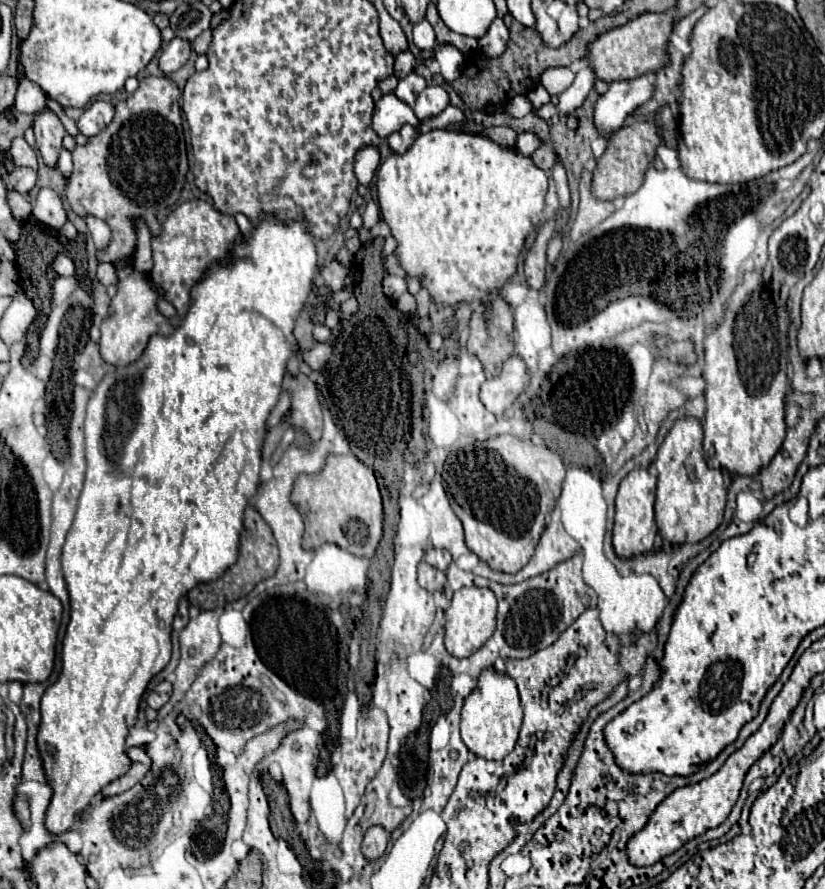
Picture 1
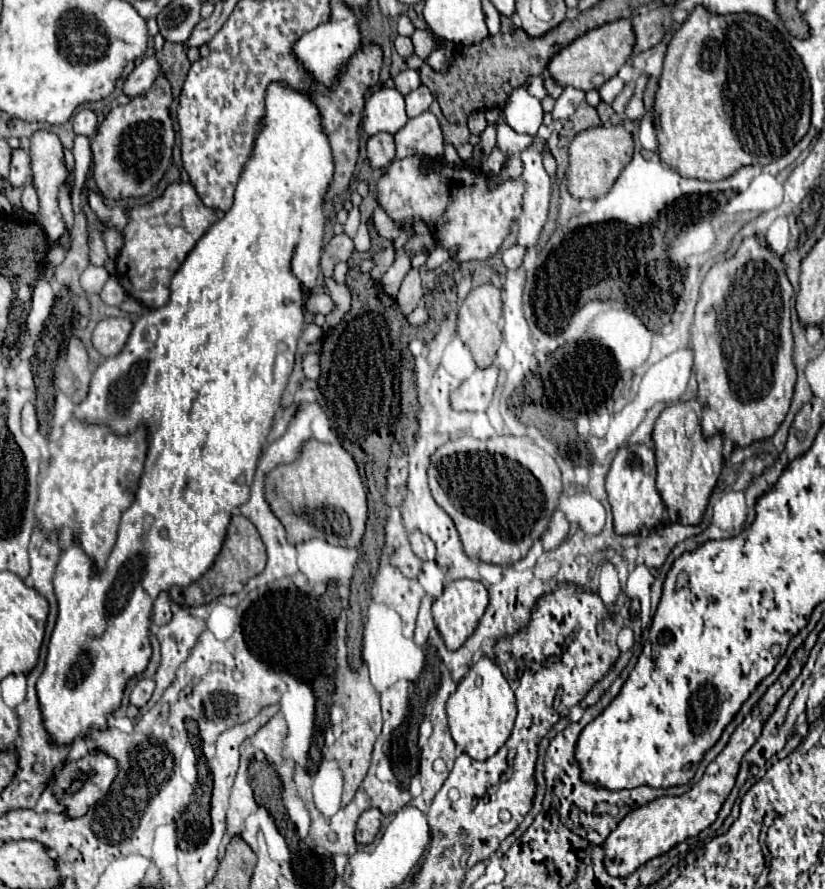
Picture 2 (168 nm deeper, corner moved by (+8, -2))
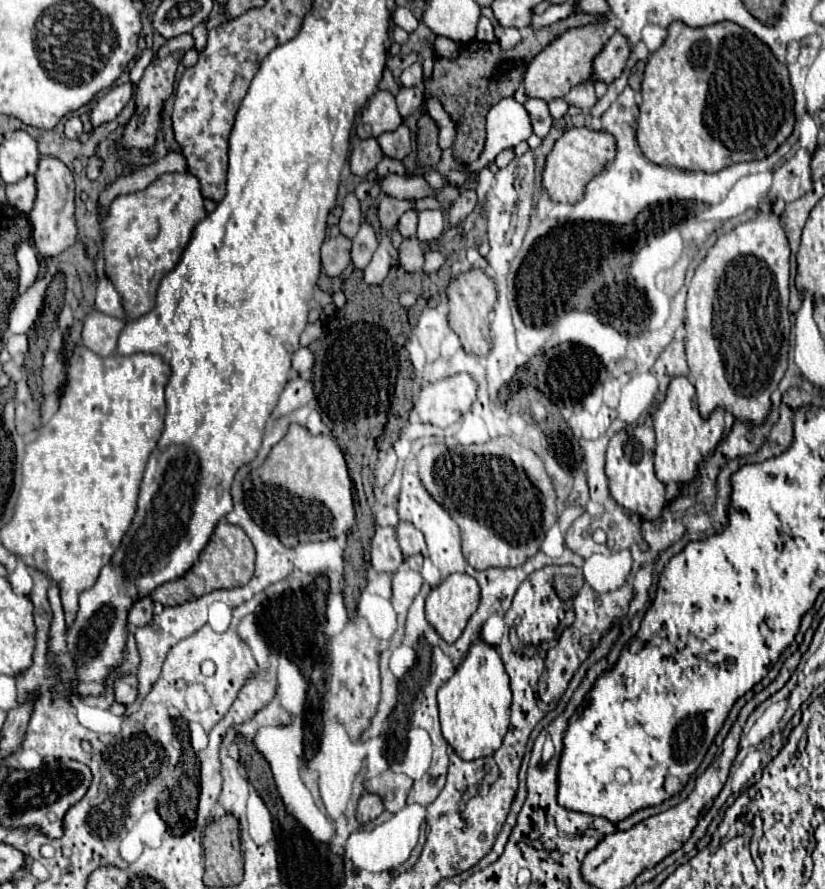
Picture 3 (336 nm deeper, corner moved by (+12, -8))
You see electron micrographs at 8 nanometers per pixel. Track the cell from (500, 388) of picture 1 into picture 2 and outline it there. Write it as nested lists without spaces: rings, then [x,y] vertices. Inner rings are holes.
[[[496,366],[478,368],[454,394],[452,394],[452,406],[454,410],[472,410],[472,412],[484,412],[494,396],[496,384],[498,384],[500,370]]]

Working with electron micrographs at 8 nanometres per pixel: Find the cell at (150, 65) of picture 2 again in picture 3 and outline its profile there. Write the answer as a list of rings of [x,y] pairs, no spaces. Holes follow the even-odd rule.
[[[126,82],[126,84],[120,84],[116,88],[112,88],[106,96],[102,96],[96,104],[96,108],[92,110],[90,114],[90,122],[92,126],[100,126],[100,124],[106,124],[110,120],[114,120],[122,108],[126,106],[126,102],[132,98],[132,92],[134,92],[134,84]]]

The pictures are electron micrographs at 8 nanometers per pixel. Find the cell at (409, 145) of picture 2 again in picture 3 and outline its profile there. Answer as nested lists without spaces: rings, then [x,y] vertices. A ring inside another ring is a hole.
[[[404,124],[398,126],[394,132],[380,134],[376,140],[378,140],[382,152],[390,158],[402,160],[404,156],[408,156],[412,152],[412,134]]]

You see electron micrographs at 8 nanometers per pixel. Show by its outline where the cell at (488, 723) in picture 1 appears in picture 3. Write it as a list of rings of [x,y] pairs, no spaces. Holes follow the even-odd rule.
[[[476,640],[470,644],[466,658],[460,662],[454,676],[438,688],[442,734],[462,760],[490,756],[500,748],[502,736],[508,732],[510,704],[510,680],[498,648],[486,644],[484,640]]]

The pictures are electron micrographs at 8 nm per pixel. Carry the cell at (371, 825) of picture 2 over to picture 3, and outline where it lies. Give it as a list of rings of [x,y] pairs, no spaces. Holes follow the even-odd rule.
[[[366,792],[360,800],[358,800],[358,808],[356,808],[356,818],[360,824],[374,820],[376,816],[380,816],[384,812],[384,804],[382,798],[374,792]]]

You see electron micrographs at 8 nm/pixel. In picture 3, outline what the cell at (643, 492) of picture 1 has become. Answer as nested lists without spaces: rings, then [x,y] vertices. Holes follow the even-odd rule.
[[[644,422],[638,426],[626,426],[624,430],[616,432],[610,438],[608,452],[606,452],[606,476],[610,480],[612,498],[626,512],[634,512],[644,520],[660,518],[666,506],[666,498],[664,498],[666,486],[656,478],[654,472],[654,448],[656,448],[654,428]]]

